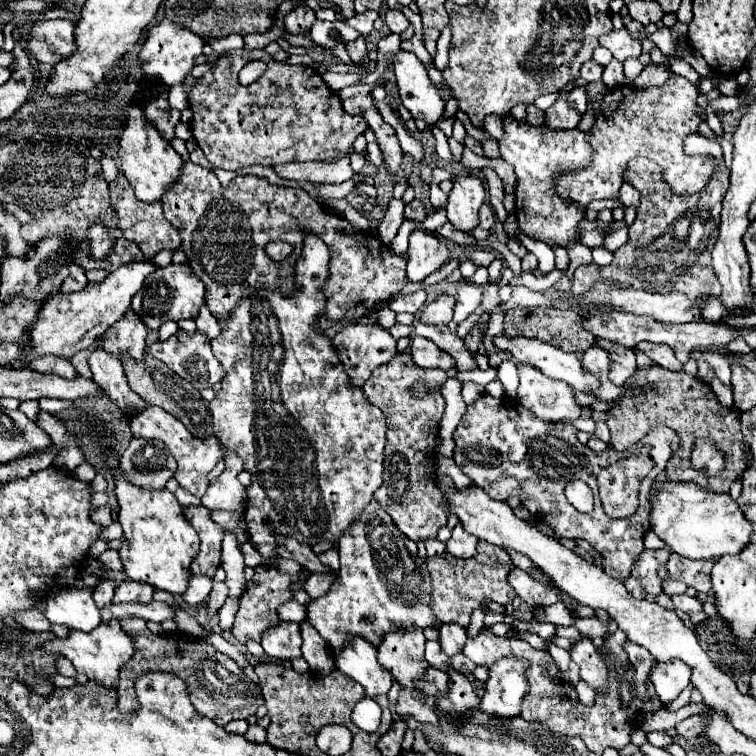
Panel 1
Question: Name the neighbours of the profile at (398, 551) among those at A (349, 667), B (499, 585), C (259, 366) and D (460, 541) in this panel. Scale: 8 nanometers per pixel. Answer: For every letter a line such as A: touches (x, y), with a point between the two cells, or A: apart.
A: touches (354, 640)
B: touches (432, 593)
C: touches (357, 520)
D: apart

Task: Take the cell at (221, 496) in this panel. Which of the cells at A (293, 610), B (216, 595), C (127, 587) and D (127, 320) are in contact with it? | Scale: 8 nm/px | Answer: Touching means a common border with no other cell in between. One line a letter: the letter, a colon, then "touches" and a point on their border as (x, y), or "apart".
A: apart
B: apart
C: apart
D: apart

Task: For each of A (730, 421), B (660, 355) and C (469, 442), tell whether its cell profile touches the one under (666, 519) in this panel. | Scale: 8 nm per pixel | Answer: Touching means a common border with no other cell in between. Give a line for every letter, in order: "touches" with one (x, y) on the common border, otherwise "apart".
A: touches (698, 486)
B: apart
C: touches (649, 517)

